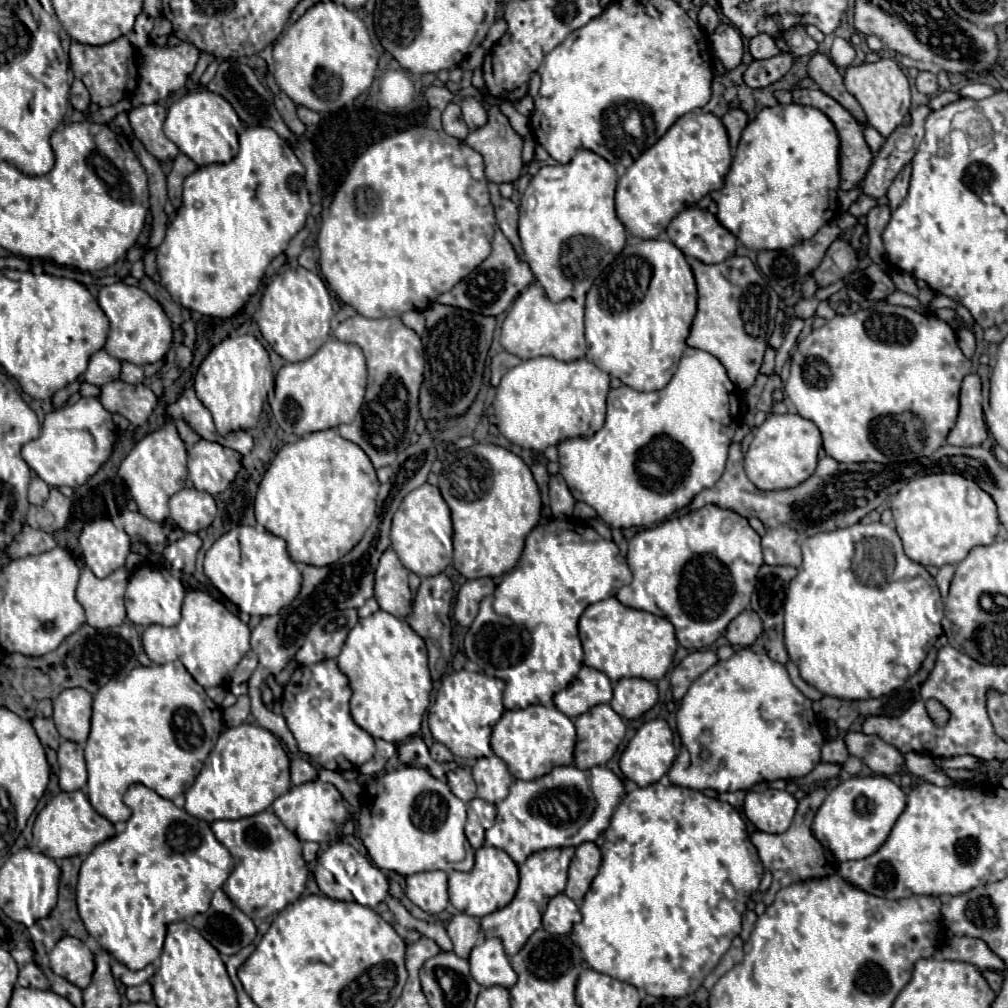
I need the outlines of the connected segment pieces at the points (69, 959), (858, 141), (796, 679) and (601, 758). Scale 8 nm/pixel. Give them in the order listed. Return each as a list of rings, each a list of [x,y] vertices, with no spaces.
[[[65,936],[55,944],[55,948],[49,954],[49,962],[51,970],[57,976],[63,976],[81,990],[89,986],[91,974],[95,970],[93,952],[73,936]]]
[[[795,88],[795,90],[793,90],[793,102],[795,102],[795,104],[803,104],[803,106],[813,106],[813,108],[821,110],[821,112],[835,124],[837,134],[839,134],[839,142],[841,142],[841,148],[839,148],[841,190],[851,190],[851,188],[855,188],[855,186],[863,180],[863,176],[865,176],[865,172],[867,172],[867,168],[871,166],[871,160],[873,160],[873,154],[871,154],[871,150],[869,150],[869,146],[867,146],[867,142],[865,142],[865,138],[863,138],[863,130],[861,130],[861,126],[857,124],[857,120],[855,120],[841,104],[837,104],[831,96],[823,94],[819,88],[813,88],[813,90],[811,90],[811,88]]]
[[[787,662],[787,672],[789,672],[789,676],[791,676],[791,682],[809,698],[809,700],[821,700],[823,698],[823,694],[817,690],[817,688],[813,688],[811,684],[807,684],[801,676],[799,676],[799,672],[797,672],[797,666],[793,664],[793,662]]]
[[[597,704],[581,714],[575,728],[575,766],[581,770],[607,764],[625,736],[625,722],[609,704]]]

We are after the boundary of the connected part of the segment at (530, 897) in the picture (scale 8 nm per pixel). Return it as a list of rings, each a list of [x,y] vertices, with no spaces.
[[[549,848],[549,850],[539,850],[531,854],[525,860],[525,864],[519,866],[521,882],[519,882],[519,890],[515,898],[505,908],[481,918],[481,928],[485,936],[487,938],[499,936],[503,940],[507,956],[513,956],[515,952],[519,952],[519,948],[523,948],[529,936],[541,926],[541,916],[549,900],[565,890],[567,870],[569,870],[569,862],[573,854],[575,854],[575,848]]]

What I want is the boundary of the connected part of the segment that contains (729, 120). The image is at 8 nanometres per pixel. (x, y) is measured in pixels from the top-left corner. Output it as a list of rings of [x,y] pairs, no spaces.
[[[725,114],[723,116],[723,124],[725,124],[727,132],[729,132],[730,146],[735,150],[739,140],[741,140],[743,128],[747,126],[747,114]]]

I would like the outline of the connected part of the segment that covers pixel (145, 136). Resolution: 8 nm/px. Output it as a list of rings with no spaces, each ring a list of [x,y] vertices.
[[[143,104],[129,112],[129,122],[135,136],[161,162],[173,160],[179,154],[177,144],[171,142],[163,132],[165,116],[167,116],[167,110],[161,104],[149,104],[149,106]]]

